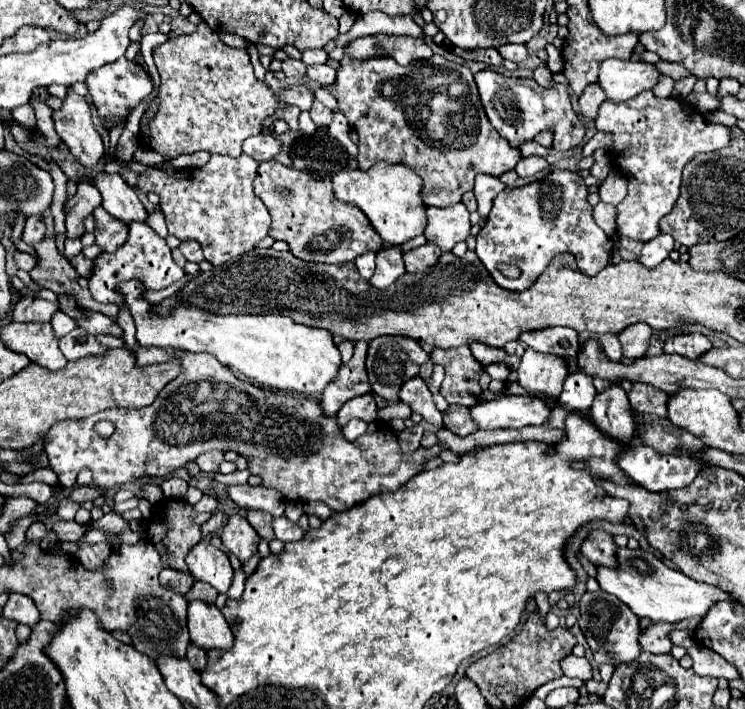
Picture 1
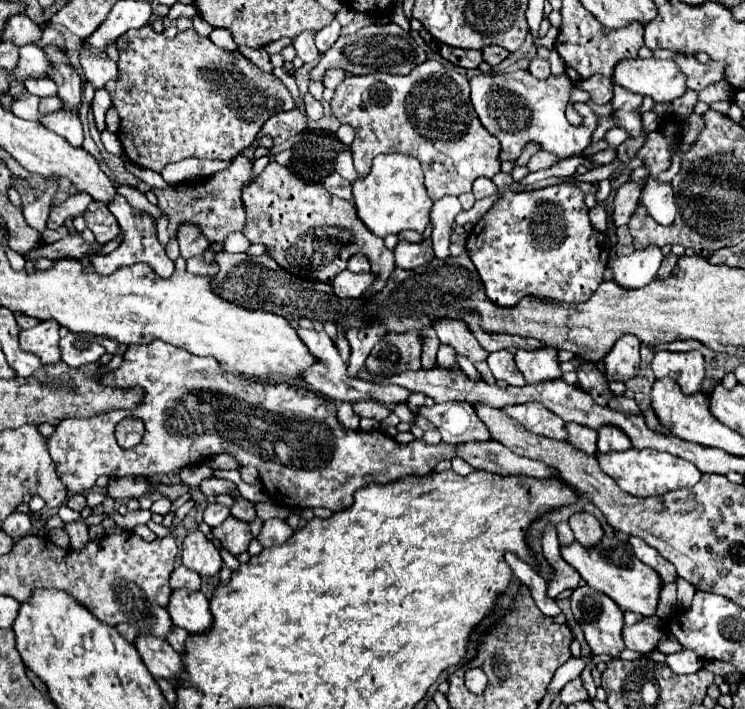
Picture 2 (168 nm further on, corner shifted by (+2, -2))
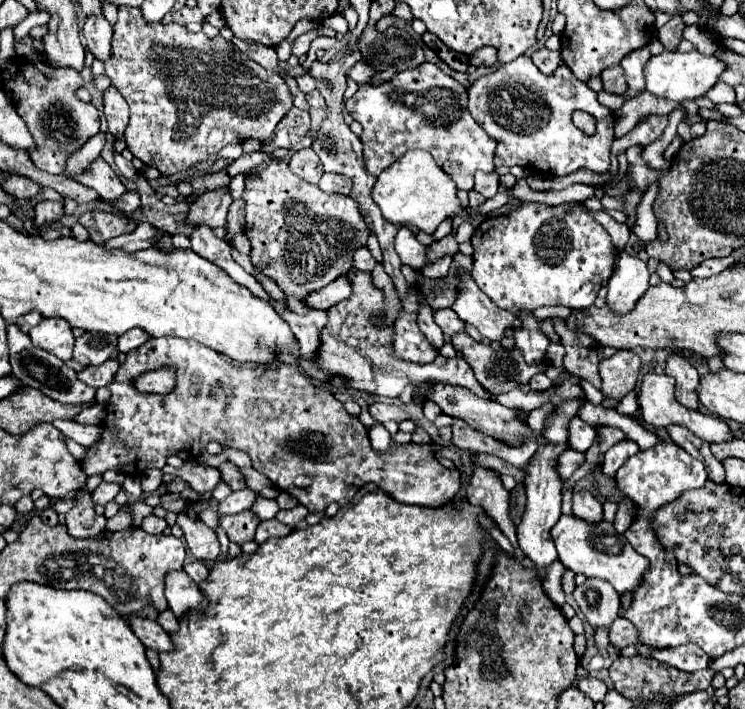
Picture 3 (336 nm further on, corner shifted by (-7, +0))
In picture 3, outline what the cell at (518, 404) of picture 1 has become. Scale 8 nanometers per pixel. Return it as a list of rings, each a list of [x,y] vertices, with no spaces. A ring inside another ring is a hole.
[[[579,416],[569,420],[569,448],[585,452],[595,442],[595,428],[585,424]]]

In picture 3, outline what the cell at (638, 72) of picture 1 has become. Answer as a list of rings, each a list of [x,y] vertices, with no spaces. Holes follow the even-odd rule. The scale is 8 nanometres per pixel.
[[[665,50],[663,54],[651,56],[647,60],[645,82],[647,82],[647,90],[651,94],[681,104],[683,100],[695,100],[695,98],[703,96],[717,82],[721,72],[723,72],[723,62],[717,60],[715,56],[703,56],[697,50],[687,52],[687,54]]]

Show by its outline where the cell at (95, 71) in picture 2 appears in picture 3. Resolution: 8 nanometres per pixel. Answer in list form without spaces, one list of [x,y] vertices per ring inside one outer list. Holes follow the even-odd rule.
[[[89,16],[83,26],[83,36],[87,40],[87,48],[91,50],[91,54],[97,60],[105,62],[111,58],[113,28],[109,26],[109,22],[103,16]]]

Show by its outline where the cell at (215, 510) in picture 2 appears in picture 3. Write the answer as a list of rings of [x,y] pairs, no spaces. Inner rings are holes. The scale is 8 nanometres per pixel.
[[[239,490],[239,492],[233,492],[231,496],[227,496],[223,502],[219,502],[219,516],[225,516],[225,514],[239,514],[247,508],[251,508],[251,504],[255,502],[255,492],[253,490]]]

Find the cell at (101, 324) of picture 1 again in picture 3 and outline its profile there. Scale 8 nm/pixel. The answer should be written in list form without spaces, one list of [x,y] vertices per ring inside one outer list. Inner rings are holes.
[[[135,328],[135,330],[125,332],[123,336],[119,336],[117,350],[119,350],[119,352],[129,352],[129,350],[135,350],[135,348],[139,348],[145,340],[149,340],[149,336],[147,336],[143,330]]]

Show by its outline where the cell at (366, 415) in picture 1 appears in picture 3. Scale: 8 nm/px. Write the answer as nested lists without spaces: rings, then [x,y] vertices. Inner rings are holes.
[[[371,404],[369,406],[369,412],[375,420],[379,422],[387,422],[387,420],[395,420],[395,422],[401,422],[407,418],[407,414],[401,410],[401,406],[393,406],[393,404]]]

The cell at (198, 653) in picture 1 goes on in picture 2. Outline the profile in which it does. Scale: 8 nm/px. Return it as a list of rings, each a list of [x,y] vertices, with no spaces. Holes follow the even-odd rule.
[[[174,628],[174,630],[168,634],[166,642],[168,642],[170,646],[174,646],[174,648],[182,654],[182,652],[184,652],[184,644],[186,644],[186,636],[188,636],[186,630],[182,630],[182,628]]]

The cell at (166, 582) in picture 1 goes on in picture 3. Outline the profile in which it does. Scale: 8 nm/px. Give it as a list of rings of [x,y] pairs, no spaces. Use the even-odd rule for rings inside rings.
[[[191,562],[191,564],[187,564],[183,570],[185,570],[197,584],[205,582],[207,576],[209,576],[209,568],[207,568],[203,562]]]

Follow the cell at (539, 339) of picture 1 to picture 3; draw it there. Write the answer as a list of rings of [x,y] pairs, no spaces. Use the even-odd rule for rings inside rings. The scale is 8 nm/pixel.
[[[461,272],[461,290],[451,308],[461,320],[473,324],[481,332],[481,336],[489,338],[491,342],[505,338],[507,332],[521,326],[519,318],[495,306],[489,296],[475,284],[475,280],[465,272]]]

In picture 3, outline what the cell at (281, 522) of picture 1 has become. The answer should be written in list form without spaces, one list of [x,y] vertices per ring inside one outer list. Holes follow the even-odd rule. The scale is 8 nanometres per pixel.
[[[273,518],[273,520],[265,520],[265,522],[261,522],[259,528],[257,528],[255,542],[257,542],[257,544],[263,544],[263,542],[269,540],[269,538],[283,538],[283,536],[291,534],[291,530],[293,530],[293,528],[289,528],[287,524],[279,522],[277,518]]]

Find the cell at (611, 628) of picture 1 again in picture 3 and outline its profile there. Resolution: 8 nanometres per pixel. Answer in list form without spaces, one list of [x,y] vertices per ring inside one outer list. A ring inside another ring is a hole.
[[[587,578],[585,584],[575,588],[573,596],[595,630],[601,626],[609,628],[613,620],[619,618],[621,598],[615,588],[611,588],[611,584],[607,584],[605,580]]]

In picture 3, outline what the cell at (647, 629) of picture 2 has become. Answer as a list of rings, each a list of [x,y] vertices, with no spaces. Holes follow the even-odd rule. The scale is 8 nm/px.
[[[617,618],[609,628],[609,640],[613,646],[639,646],[639,630],[625,618]]]

